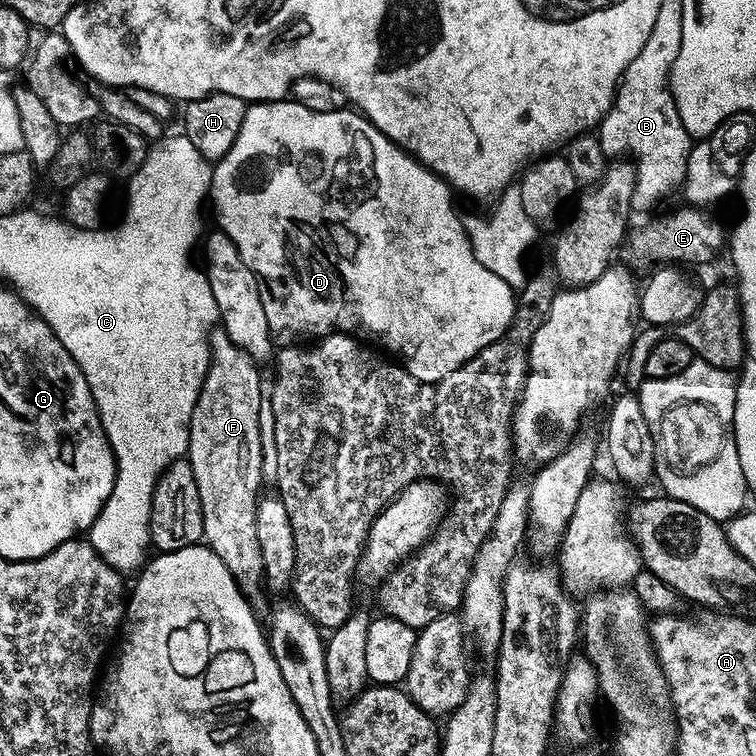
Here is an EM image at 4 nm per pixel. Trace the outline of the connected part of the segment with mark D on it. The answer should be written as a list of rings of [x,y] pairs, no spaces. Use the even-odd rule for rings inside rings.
[[[285,98],[282,100],[262,100],[248,104],[246,114],[242,118],[242,130],[238,130],[238,138],[234,142],[234,146],[230,146],[230,150],[226,150],[226,154],[221,160],[215,161],[212,170],[212,187],[210,189],[210,200],[216,203],[216,220],[219,231],[225,232],[234,244],[238,246],[238,254],[246,262],[246,266],[250,266],[250,270],[261,281],[260,297],[262,298],[262,306],[266,310],[266,322],[270,322],[270,330],[272,331],[272,339],[277,345],[292,346],[297,341],[304,342],[307,336],[316,336],[312,338],[323,338],[333,334],[347,334],[359,338],[361,341],[367,342],[369,345],[375,346],[377,349],[383,350],[385,353],[391,354],[393,357],[402,361],[402,367],[414,377],[415,380],[421,380],[424,384],[436,384],[442,378],[446,378],[450,374],[454,374],[454,370],[458,370],[466,362],[470,362],[470,358],[474,358],[482,350],[486,350],[486,346],[491,344],[499,344],[505,339],[510,322],[514,318],[514,310],[518,303],[517,293],[506,283],[502,282],[502,278],[498,278],[498,274],[493,274],[490,270],[486,270],[486,266],[482,266],[482,262],[478,262],[478,258],[474,258],[474,250],[470,246],[470,238],[464,229],[464,222],[461,213],[456,213],[456,208],[452,205],[453,189],[449,188],[436,172],[421,164],[415,155],[403,152],[396,143],[386,138],[386,134],[382,134],[376,129],[363,114],[355,110],[341,110],[339,112],[311,112],[306,110],[306,106],[302,106],[296,100]]]

